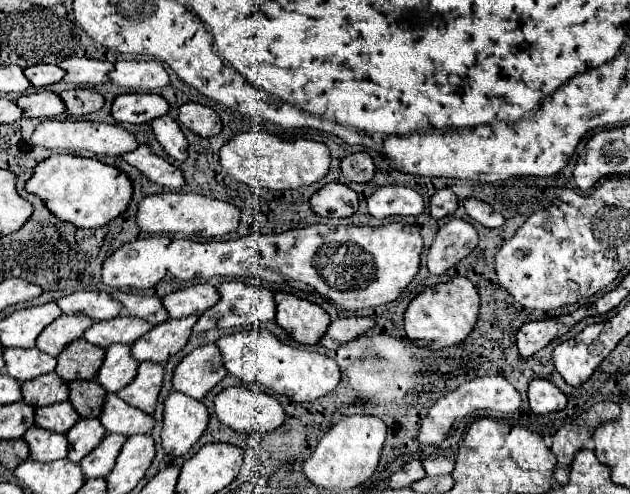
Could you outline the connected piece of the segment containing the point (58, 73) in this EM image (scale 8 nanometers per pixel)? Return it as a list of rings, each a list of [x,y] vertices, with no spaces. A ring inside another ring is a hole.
[[[34,65],[34,67],[26,67],[24,75],[36,89],[40,89],[40,87],[58,83],[64,77],[64,71],[56,65]]]

